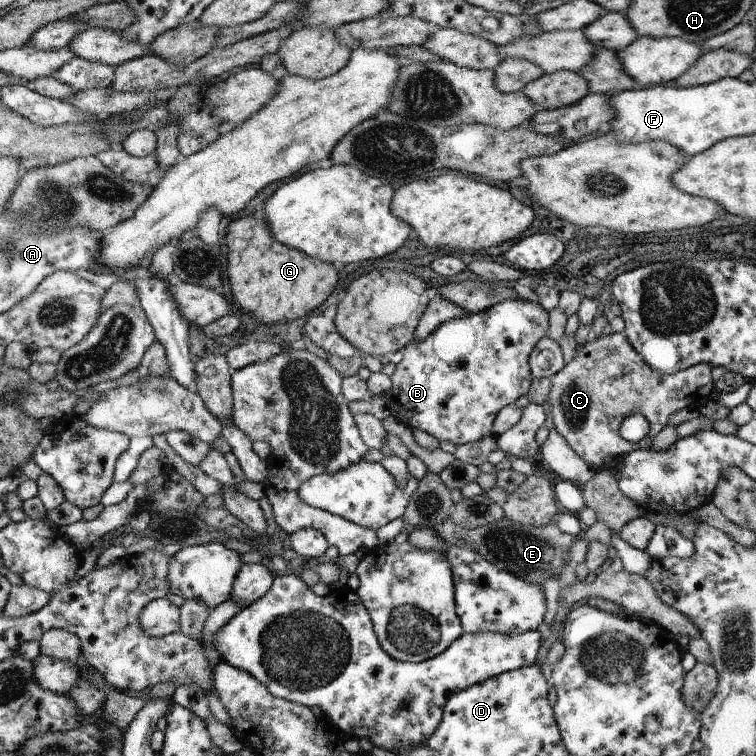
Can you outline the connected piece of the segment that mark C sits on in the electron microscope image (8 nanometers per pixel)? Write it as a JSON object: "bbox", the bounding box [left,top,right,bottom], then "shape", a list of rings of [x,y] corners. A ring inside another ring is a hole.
{"bbox":[548,332,715,471],"shape":[[[612,332],[607,336],[591,338],[583,344],[584,347],[579,350],[578,356],[549,378],[551,391],[548,402],[552,406],[552,420],[555,429],[564,436],[570,448],[594,471],[608,468],[614,470],[627,454],[638,449],[650,448],[652,439],[667,426],[669,418],[675,412],[688,409],[694,400],[700,402],[700,396],[704,396],[706,400],[715,388],[711,377],[712,367],[706,363],[688,367],[673,375],[662,374],[660,376],[659,372],[652,370],[651,366],[644,362],[624,333]],[[630,415],[643,416],[649,424],[646,436],[638,442],[626,440],[619,431],[622,421]]]}

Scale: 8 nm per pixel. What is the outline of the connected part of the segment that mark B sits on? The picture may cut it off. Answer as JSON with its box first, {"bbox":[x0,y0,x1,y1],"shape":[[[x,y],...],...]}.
{"bbox":[384,299,549,445],"shape":[[[506,299],[504,302],[495,304],[487,311],[476,314],[465,314],[463,317],[455,318],[440,325],[426,340],[416,343],[410,342],[405,346],[402,360],[396,365],[394,373],[391,375],[392,391],[384,397],[393,416],[400,422],[405,423],[410,429],[418,429],[435,436],[439,441],[450,440],[456,445],[465,445],[488,435],[493,434],[494,419],[502,408],[514,405],[514,402],[523,394],[529,391],[533,381],[531,368],[529,367],[529,356],[534,347],[547,336],[549,329],[549,312],[535,301],[524,301],[522,299]]]}

